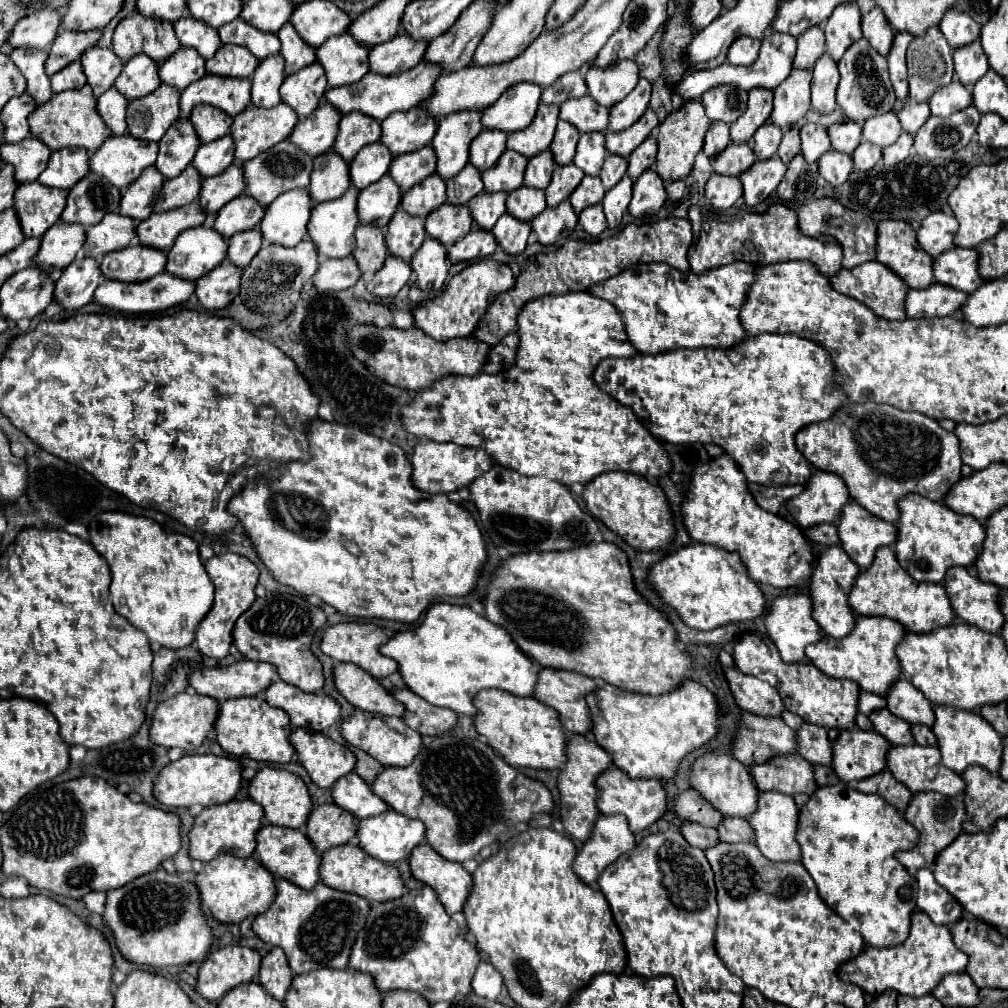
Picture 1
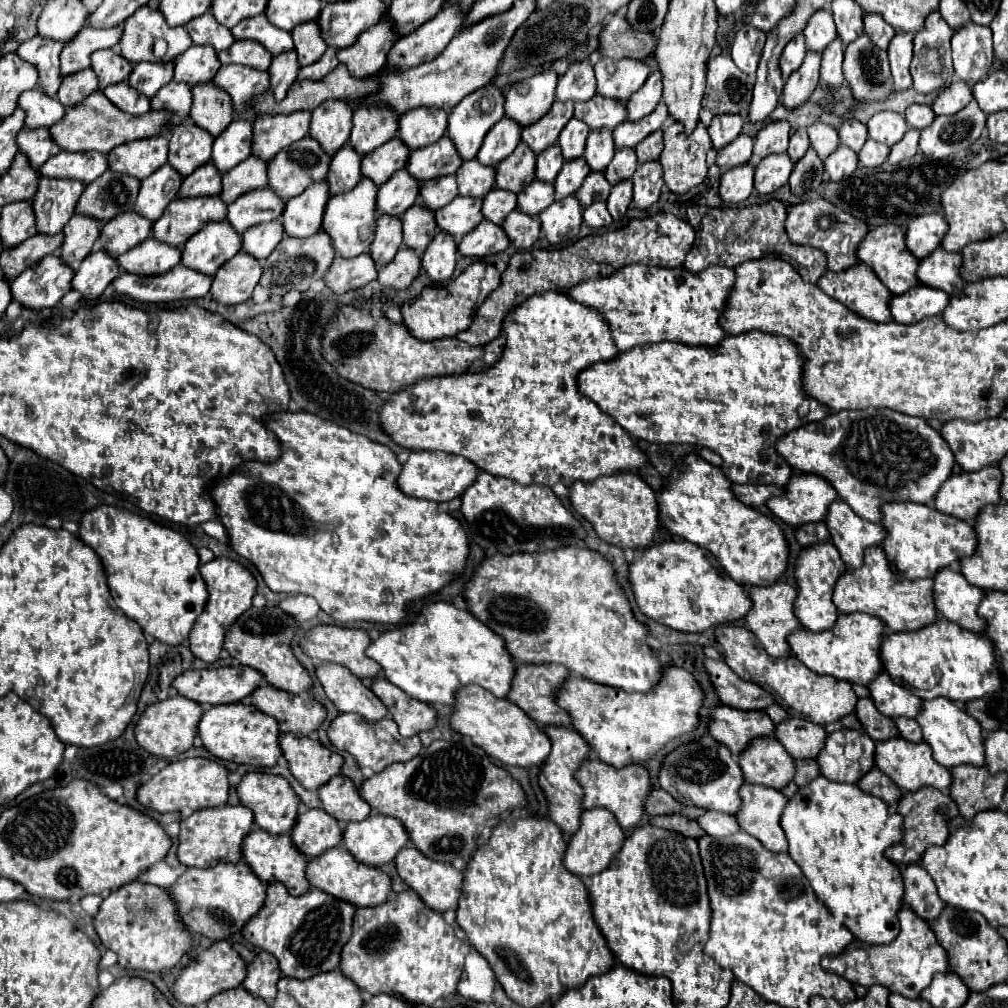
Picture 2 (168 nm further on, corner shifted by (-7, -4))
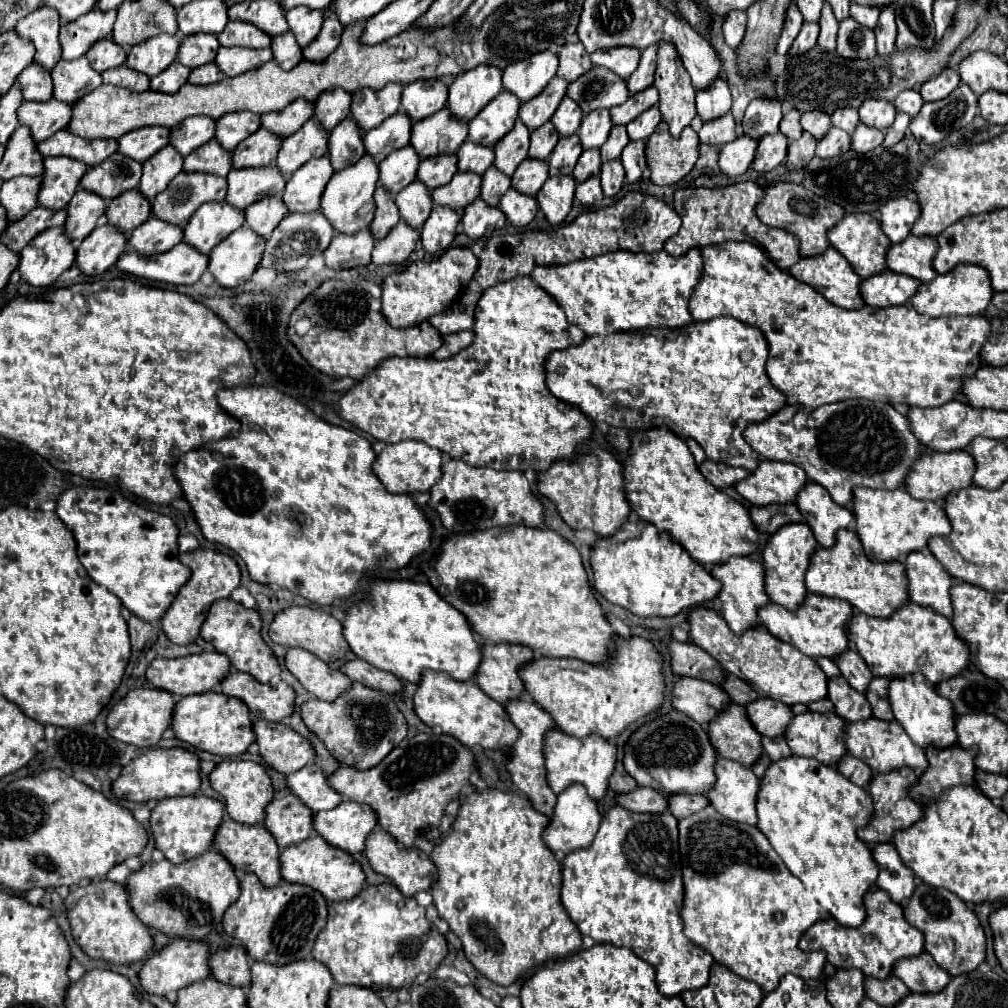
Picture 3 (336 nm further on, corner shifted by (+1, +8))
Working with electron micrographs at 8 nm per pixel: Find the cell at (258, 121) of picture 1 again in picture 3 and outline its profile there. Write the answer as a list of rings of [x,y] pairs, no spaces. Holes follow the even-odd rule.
[[[294,100],[294,104],[288,104],[282,112],[270,112],[262,116],[262,126],[270,132],[286,138],[302,128],[306,120],[310,120],[314,114],[314,102],[308,100]]]

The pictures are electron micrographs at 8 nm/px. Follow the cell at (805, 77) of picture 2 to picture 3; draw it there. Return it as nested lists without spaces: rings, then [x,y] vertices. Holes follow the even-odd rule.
[[[804,22],[802,30],[796,36],[788,54],[796,56],[796,54],[802,54],[802,52],[808,52],[810,48],[816,46],[816,40],[818,40],[818,22]]]

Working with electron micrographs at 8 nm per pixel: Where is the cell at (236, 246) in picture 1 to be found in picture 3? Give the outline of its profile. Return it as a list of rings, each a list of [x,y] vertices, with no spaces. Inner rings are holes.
[[[266,196],[266,200],[258,200],[258,204],[252,204],[250,208],[246,208],[244,224],[254,232],[258,232],[260,236],[268,238],[286,214],[288,214],[288,208],[278,196]]]

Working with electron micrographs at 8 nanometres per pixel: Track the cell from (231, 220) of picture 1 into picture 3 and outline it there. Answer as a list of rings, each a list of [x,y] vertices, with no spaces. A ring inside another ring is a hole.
[[[272,164],[262,168],[230,170],[226,202],[240,210],[246,210],[250,204],[262,200],[268,194],[282,196],[284,186],[286,186],[284,174]]]

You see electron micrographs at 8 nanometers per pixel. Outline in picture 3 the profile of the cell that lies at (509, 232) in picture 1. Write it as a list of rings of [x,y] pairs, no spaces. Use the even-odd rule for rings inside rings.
[[[510,188],[500,200],[500,210],[506,214],[506,218],[514,226],[522,228],[534,220],[536,210],[538,210],[538,202],[534,196],[526,196],[526,194]]]

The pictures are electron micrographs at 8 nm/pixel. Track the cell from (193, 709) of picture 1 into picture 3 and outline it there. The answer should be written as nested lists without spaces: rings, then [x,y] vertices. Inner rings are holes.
[[[136,688],[130,690],[120,702],[116,702],[110,708],[106,716],[106,728],[112,738],[124,744],[132,744],[136,748],[152,748],[162,738],[162,732],[170,726],[172,710],[174,710],[172,694],[162,692],[158,688]]]

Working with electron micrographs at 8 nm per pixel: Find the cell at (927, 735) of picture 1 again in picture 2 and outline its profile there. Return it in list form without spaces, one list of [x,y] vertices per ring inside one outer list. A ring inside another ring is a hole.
[[[902,716],[902,718],[894,718],[894,722],[896,722],[902,738],[906,738],[906,740],[910,740],[910,742],[924,742],[924,738],[922,738],[922,728],[920,728],[920,724],[918,724],[916,720]]]

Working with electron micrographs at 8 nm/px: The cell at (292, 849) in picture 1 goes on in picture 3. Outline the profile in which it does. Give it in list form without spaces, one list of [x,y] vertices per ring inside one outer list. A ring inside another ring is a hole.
[[[224,818],[216,830],[214,848],[232,864],[232,868],[236,872],[254,872],[258,876],[258,880],[262,880],[264,886],[274,886],[282,880],[280,868],[278,868],[280,850],[276,846],[276,840],[270,834],[266,834],[266,828],[262,824],[246,826],[246,824],[238,824],[230,818]]]

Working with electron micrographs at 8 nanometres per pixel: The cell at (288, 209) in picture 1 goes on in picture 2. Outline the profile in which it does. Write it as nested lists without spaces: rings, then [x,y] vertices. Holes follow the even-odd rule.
[[[326,182],[312,184],[296,196],[288,200],[282,214],[282,226],[286,236],[292,238],[308,238],[320,230],[322,212],[330,196],[326,196]]]

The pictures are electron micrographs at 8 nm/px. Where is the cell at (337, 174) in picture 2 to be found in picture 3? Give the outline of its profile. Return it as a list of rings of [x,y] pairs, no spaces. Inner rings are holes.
[[[348,116],[330,132],[330,162],[338,172],[358,162],[364,154],[366,150],[362,142],[362,130],[358,128],[356,120]]]

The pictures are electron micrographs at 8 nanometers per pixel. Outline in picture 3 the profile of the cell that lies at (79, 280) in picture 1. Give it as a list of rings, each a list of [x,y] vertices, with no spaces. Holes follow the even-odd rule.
[[[112,224],[94,228],[94,232],[82,240],[76,252],[76,262],[82,274],[100,276],[106,272],[126,250],[126,240],[126,234]]]

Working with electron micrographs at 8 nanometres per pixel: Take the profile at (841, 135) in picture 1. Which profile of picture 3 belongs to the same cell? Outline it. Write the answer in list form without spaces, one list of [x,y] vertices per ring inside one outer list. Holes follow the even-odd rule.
[[[838,108],[836,112],[832,112],[832,124],[846,130],[848,134],[854,132],[854,128],[858,126],[858,110],[854,108]]]

